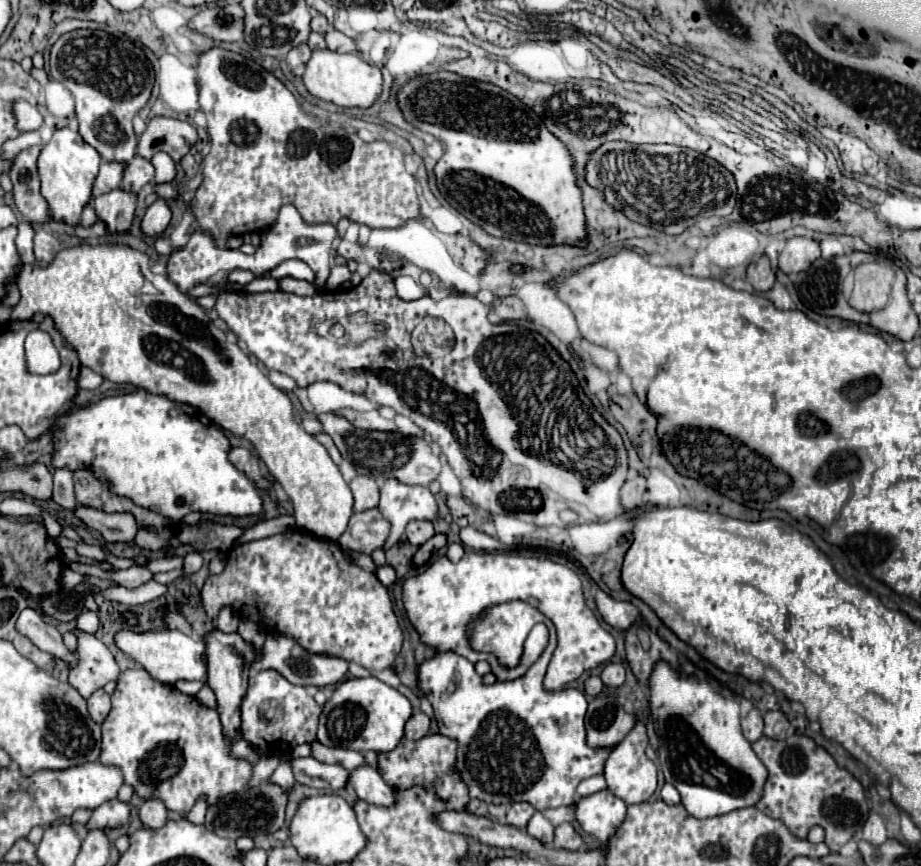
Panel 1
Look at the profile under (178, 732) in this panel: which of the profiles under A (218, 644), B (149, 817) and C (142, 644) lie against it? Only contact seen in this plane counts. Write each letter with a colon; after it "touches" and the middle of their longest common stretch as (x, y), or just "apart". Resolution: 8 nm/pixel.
A: touches (239, 756)
B: touches (159, 800)
C: touches (157, 680)

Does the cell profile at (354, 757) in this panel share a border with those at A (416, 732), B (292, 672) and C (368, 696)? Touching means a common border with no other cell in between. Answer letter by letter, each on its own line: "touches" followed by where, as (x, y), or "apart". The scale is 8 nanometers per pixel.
A: apart
B: apart
C: touches (339, 746)

